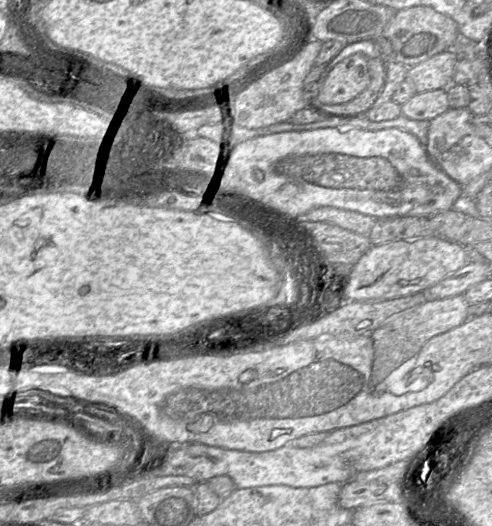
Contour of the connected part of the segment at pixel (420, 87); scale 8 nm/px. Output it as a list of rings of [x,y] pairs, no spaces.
[[[443,51],[408,69],[408,80],[416,93],[447,88],[458,61],[452,51]]]

